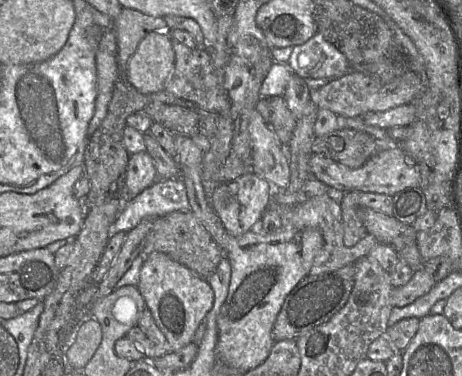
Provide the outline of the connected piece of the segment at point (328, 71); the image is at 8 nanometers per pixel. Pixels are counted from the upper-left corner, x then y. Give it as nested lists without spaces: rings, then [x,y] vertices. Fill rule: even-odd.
[[[318,32],[305,43],[294,46],[287,63],[302,79],[336,79],[351,70],[345,55]]]

